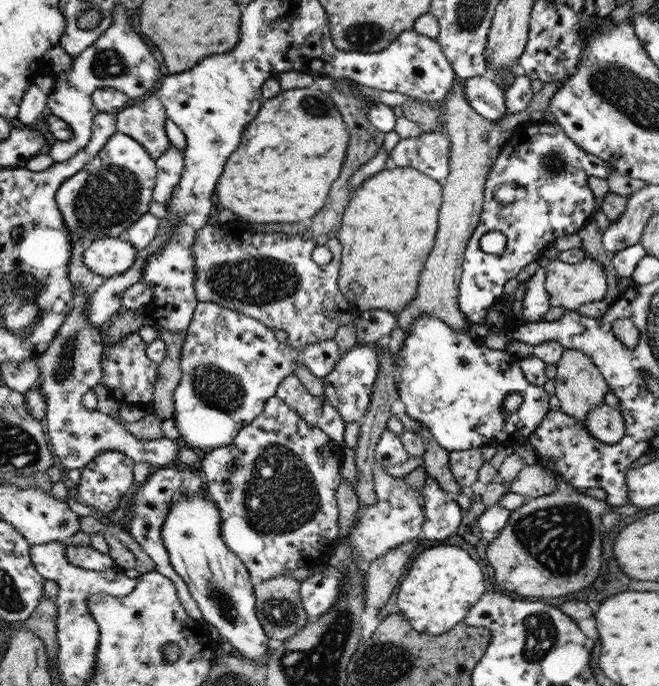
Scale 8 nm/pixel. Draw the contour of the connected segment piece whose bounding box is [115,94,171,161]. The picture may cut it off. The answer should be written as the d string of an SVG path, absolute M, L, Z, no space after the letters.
M156 94L140 101L140 104L131 105L124 109L115 111L117 116L117 132L131 135L137 139L142 146L150 153L150 157L156 161L161 154L170 148L170 139L166 135L167 114L162 102Z

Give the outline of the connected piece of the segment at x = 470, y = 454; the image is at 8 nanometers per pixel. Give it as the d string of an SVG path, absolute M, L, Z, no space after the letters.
M480 448L449 453L450 470L456 482L464 488L471 487L478 480L478 472L484 461Z

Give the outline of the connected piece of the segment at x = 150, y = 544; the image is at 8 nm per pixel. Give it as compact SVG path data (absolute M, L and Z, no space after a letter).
M174 466L152 470L143 484L133 484L133 488L129 490L125 498L128 499L128 502L119 511L118 519L127 528L132 538L144 549L144 552L152 558L155 564L154 571L159 572L174 583L178 598L182 606L186 609L186 612L193 619L205 624L202 612L196 601L192 598L186 583L178 575L176 570L174 570L174 567L170 565L170 555L166 551L166 546L164 546L164 541L162 541L162 533L160 533L162 532L162 524L166 520L166 514L170 510L170 502L176 497L176 492L182 481L182 473L175 469Z

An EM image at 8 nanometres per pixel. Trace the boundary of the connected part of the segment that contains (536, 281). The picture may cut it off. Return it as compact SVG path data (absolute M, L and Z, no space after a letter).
M540 267L528 280L520 282L520 285L524 285L525 296L519 306L528 323L544 321L544 316L551 307L548 292L544 286L546 272L546 268Z

